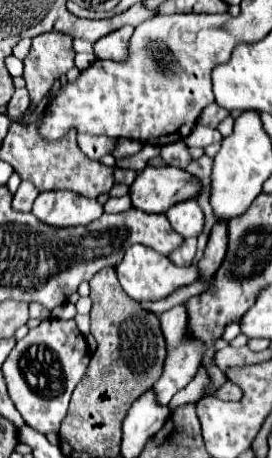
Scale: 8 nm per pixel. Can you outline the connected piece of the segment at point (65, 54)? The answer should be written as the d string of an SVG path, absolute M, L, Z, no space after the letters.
M43 33L33 39L29 55L23 59L27 91L31 103L39 103L49 91L53 81L74 67L73 39L63 33Z

